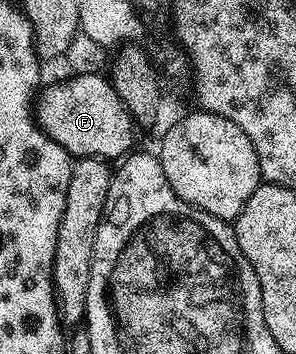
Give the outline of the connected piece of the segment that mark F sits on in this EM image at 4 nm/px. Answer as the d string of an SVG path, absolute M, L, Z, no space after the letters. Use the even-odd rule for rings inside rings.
M82 72L70 77L70 80L65 80L62 84L40 89L35 100L38 128L52 140L59 142L59 146L63 146L63 150L67 150L74 158L95 156L113 162L124 157L134 147L135 125L129 117L129 111L115 94L112 83L96 72Z

